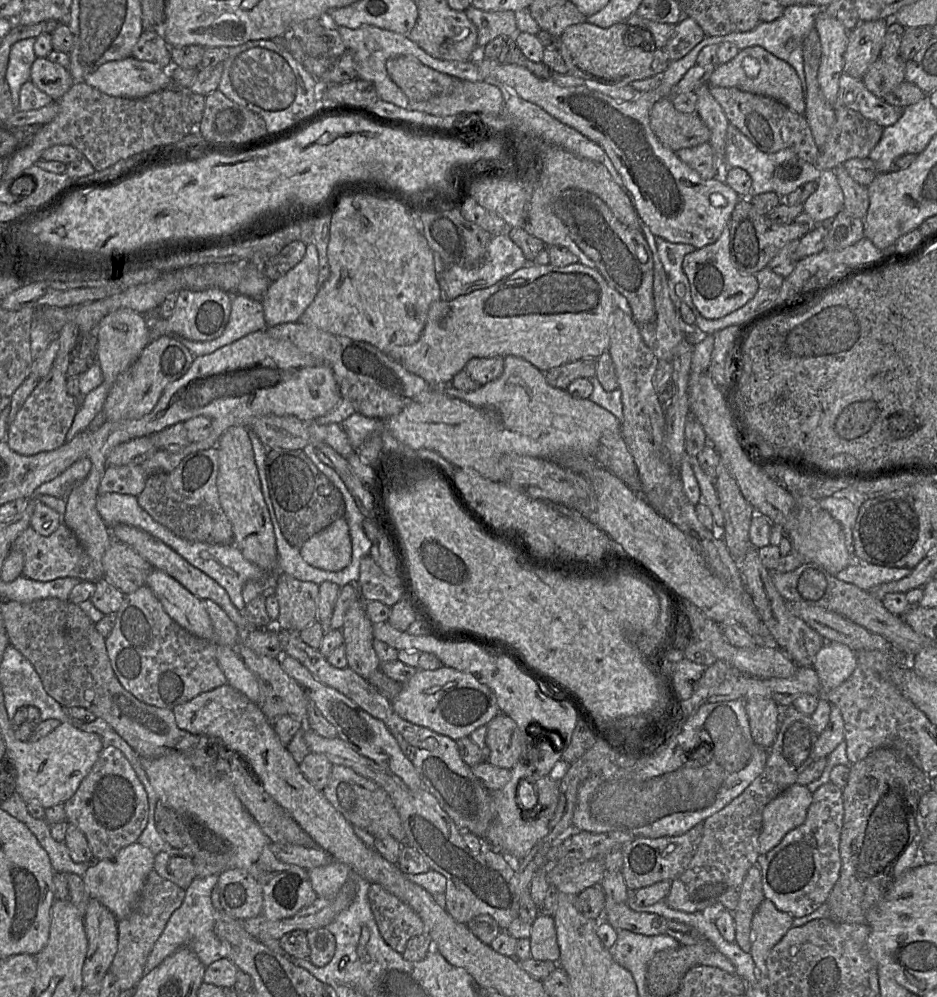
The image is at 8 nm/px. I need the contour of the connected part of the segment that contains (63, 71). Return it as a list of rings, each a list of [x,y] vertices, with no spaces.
[[[40,57],[32,65],[30,81],[55,101],[75,83],[68,69],[48,58]]]

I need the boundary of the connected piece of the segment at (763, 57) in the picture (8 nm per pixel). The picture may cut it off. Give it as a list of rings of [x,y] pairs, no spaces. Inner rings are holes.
[[[761,46],[742,49],[727,63],[718,64],[708,84],[710,87],[733,87],[771,97],[801,115],[804,115],[806,111],[805,95],[795,69]]]

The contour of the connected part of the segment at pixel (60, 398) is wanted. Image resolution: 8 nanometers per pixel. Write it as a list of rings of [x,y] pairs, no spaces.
[[[67,323],[57,335],[59,349],[50,372],[42,378],[9,425],[6,441],[19,455],[31,456],[58,449],[65,444],[66,435],[77,411],[75,398],[66,389],[70,354],[78,343],[80,332],[73,323]]]

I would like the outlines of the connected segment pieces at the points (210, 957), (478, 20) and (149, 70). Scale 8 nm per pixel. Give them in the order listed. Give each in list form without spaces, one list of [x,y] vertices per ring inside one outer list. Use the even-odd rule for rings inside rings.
[[[218,875],[194,878],[191,885],[185,890],[181,906],[171,914],[161,935],[153,945],[144,967],[145,973],[150,972],[168,956],[184,947],[190,948],[205,967],[219,959],[228,957],[227,949],[214,932],[216,909],[211,902],[211,892],[217,885],[217,881]]]
[[[470,5],[465,13],[477,28],[478,48],[483,48],[496,37],[513,38],[518,32],[513,11],[486,12]]]
[[[129,56],[109,61],[86,76],[84,83],[112,97],[138,99],[172,86],[169,69]]]

